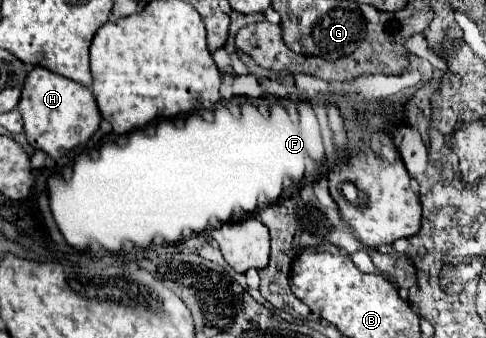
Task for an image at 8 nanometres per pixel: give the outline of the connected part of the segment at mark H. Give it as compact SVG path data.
M33 67L29 71L17 109L23 115L29 143L53 159L67 155L79 145L85 145L101 125L101 113L93 91L43 67Z

